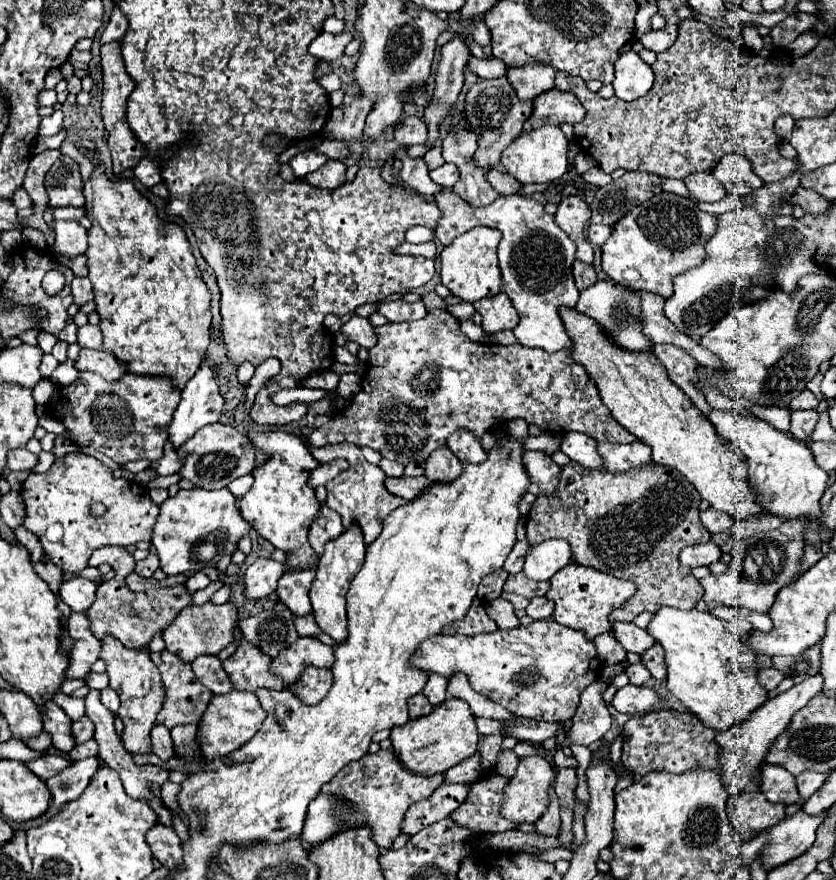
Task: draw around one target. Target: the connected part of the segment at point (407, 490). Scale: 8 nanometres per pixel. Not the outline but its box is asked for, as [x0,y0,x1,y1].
[385,477,429,501]

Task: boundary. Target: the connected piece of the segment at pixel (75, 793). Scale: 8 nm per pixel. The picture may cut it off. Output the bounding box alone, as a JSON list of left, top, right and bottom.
[45,757,99,807]

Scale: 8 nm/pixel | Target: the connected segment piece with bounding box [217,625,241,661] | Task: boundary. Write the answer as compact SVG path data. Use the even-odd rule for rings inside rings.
M237 625L234 631L234 640L217 655L220 661L224 661L225 659L233 655L233 653L235 653L237 647L239 646L240 638L241 638L241 631L239 626Z

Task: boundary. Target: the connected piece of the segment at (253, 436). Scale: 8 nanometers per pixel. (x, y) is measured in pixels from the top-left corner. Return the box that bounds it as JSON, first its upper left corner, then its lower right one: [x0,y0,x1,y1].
[239,431,319,569]

